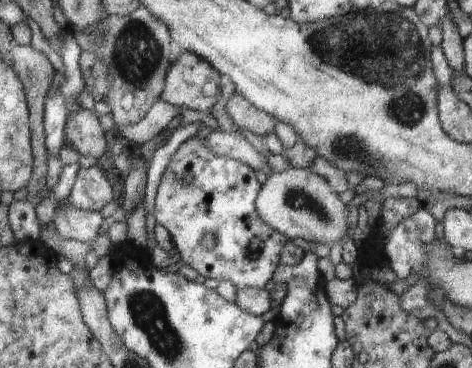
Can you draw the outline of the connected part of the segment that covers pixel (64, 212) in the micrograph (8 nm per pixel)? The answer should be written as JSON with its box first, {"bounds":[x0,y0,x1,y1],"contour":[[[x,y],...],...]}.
{"bounds":[53,199,102,243],"contour":[[[66,199],[65,204],[60,204],[59,208],[55,212],[55,218],[53,225],[57,234],[63,240],[76,240],[79,242],[90,243],[97,239],[98,231],[100,231],[100,226],[102,225],[102,214],[99,211],[86,211],[74,207],[68,199]]]}

